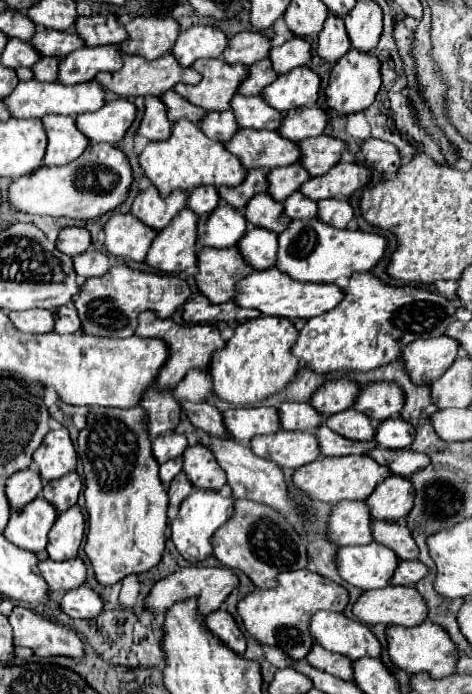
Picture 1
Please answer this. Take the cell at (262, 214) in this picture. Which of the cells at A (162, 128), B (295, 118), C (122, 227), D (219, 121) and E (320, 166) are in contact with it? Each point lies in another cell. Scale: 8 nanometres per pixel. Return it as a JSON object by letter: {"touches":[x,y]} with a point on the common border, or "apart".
{"A":"apart","B":"apart","C":"apart","D":"apart","E":"apart"}

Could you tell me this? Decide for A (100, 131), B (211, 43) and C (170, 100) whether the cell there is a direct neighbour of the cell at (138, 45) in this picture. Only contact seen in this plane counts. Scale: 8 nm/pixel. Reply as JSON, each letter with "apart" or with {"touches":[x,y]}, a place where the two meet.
{"A":"apart","B":{"touches":[173,42]},"C":"apart"}

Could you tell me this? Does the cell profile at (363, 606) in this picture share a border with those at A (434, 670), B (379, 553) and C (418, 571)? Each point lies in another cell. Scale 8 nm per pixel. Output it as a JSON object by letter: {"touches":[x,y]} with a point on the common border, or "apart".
{"A":{"touches":[406,626]},"B":{"touches":[377,588]},"C":{"touches":[402,585]}}

